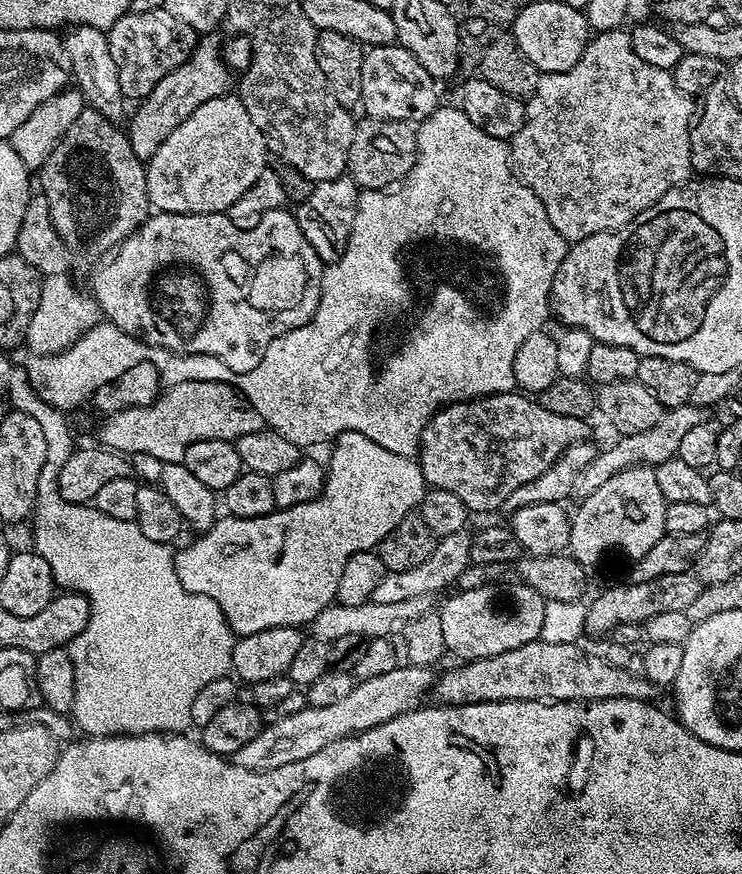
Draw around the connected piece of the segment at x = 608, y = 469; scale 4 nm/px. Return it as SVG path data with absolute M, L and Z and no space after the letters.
M691 402L680 407L665 409L657 425L650 426L650 429L639 434L620 436L609 448L601 447L597 451L594 462L590 462L590 466L586 466L586 470L580 472L572 496L577 501L582 501L590 494L594 494L594 490L598 490L598 486L604 485L609 478L614 478L614 474L622 474L622 470L630 470L641 466L655 466L673 459L678 450L678 442L682 442L687 431L711 418L711 411L707 407L697 406Z

